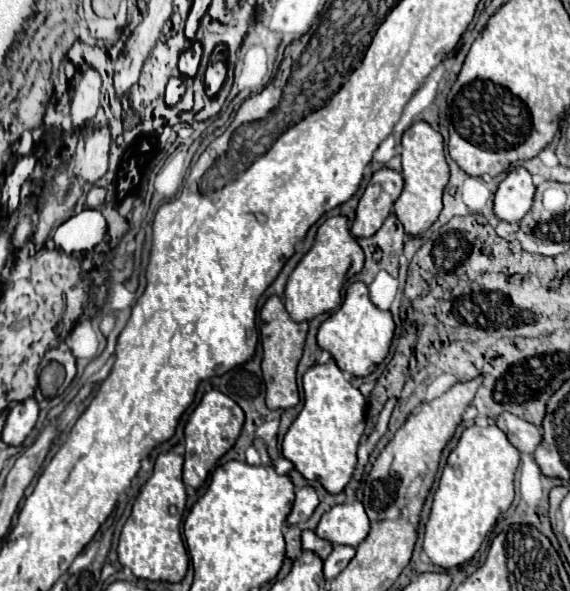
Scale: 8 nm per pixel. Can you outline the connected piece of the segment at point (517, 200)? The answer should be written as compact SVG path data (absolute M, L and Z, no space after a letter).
M518 166L510 170L508 176L500 182L494 198L496 216L506 222L522 220L526 212L532 208L534 192L536 192L536 186L526 168Z

